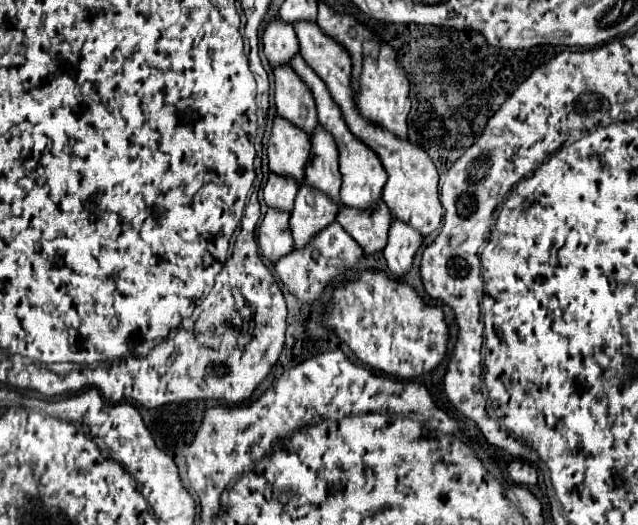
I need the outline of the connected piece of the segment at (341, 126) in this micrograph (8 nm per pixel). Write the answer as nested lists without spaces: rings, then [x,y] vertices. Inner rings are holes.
[[[294,57],[292,65],[290,65],[296,75],[308,85],[308,89],[314,95],[316,101],[316,111],[318,111],[318,123],[332,133],[336,145],[338,145],[338,153],[340,153],[340,173],[342,173],[342,201],[348,207],[354,209],[372,209],[374,205],[378,205],[382,201],[382,189],[386,185],[386,171],[382,169],[382,163],[378,161],[378,157],[374,157],[374,153],[370,153],[370,149],[366,149],[366,145],[362,145],[360,141],[354,141],[354,137],[350,137],[350,129],[346,129],[346,123],[342,121],[342,113],[338,113],[338,107],[330,101],[330,93],[326,93],[326,85],[322,85],[322,81],[318,81],[318,77],[314,77],[314,73],[310,73],[310,67],[302,61],[302,57]]]

